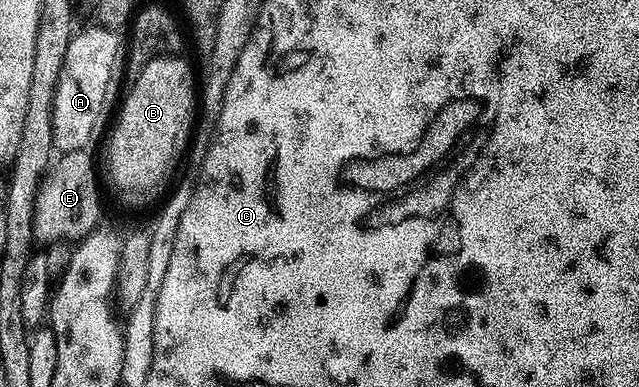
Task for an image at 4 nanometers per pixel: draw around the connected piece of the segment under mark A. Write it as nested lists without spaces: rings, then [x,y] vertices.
[[[90,24],[86,30],[79,29],[72,35],[67,44],[67,52],[63,59],[62,71],[59,72],[58,86],[55,88],[53,106],[53,149],[61,154],[70,154],[76,150],[84,150],[89,141],[106,125],[105,105],[109,102],[109,85],[117,74],[117,57],[123,54],[123,38],[118,31],[109,30],[105,26]]]

